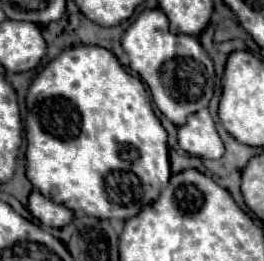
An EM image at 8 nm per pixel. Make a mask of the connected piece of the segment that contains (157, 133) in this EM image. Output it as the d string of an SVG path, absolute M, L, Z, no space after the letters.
M74 46L68 50L62 50L54 60L48 62L48 66L32 80L30 88L28 88L28 96L26 96L26 176L32 182L34 190L42 192L44 196L52 198L54 202L60 202L64 206L68 206L70 210L84 210L86 214L92 214L96 218L132 218L136 216L144 206L152 204L162 186L168 184L170 180L170 160L168 160L168 134L160 122L160 118L154 114L152 104L148 100L146 88L142 84L142 80L136 80L132 74L128 74L124 70L124 66L118 62L118 58L102 48L102 46Z

